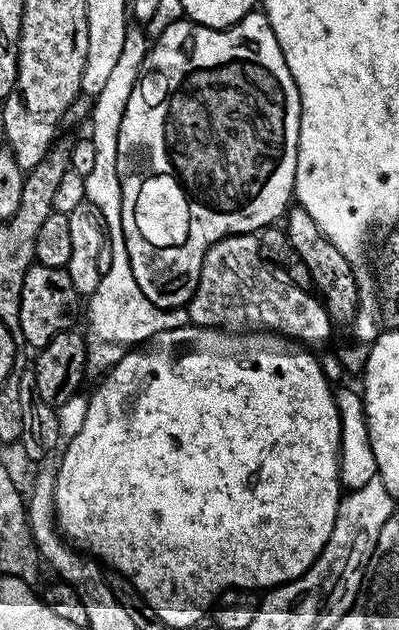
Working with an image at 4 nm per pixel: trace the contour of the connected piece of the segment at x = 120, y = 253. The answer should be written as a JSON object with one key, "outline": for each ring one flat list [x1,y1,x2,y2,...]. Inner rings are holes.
{"outline":[[129,22,126,29,126,41,122,41,122,54,114,64,106,80,102,93,94,97,93,111,90,118,90,137,94,141,94,166,91,173,84,176,84,198,93,203,100,211,100,222,106,232,106,266,103,268,98,289,87,296,86,319,88,315,89,376,103,376,129,351,147,344,149,339,158,333,169,331,175,327,187,327,190,320,184,307,159,307,138,289,138,281,134,281,134,273,130,269,130,257,126,253,126,237,122,229,122,185,118,177,118,129,122,125,122,117,126,113,126,101,130,101,130,93,134,93,134,85,139,81,144,70,144,58,148,55,150,40,145,28]]}

